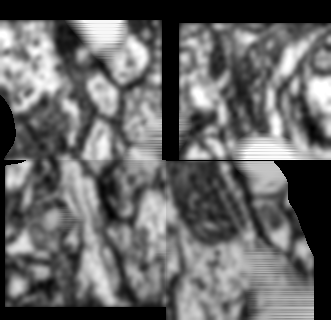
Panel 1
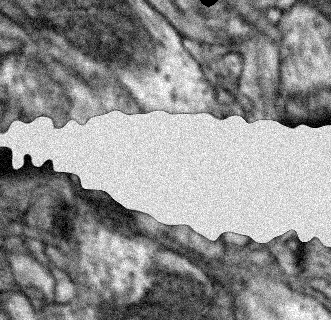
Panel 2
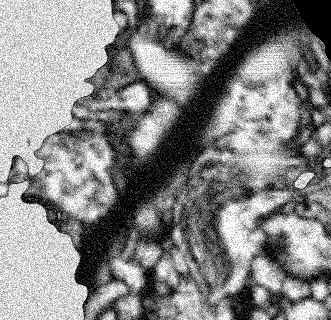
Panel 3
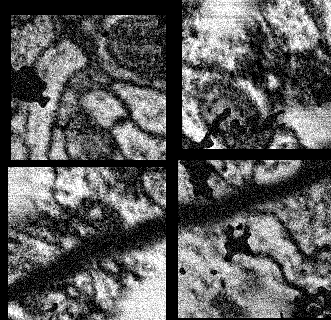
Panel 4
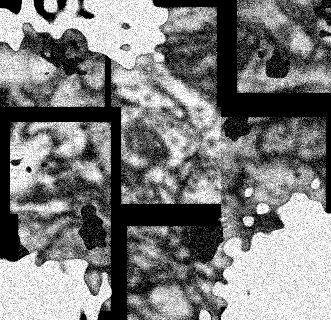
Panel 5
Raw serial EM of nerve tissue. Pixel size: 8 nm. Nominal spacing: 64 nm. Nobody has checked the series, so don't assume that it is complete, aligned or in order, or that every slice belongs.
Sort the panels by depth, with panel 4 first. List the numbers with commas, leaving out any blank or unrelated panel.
4, 5, 2, 1, 3

